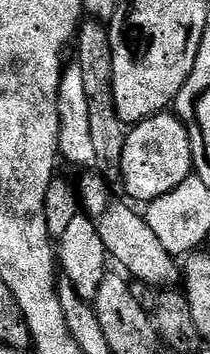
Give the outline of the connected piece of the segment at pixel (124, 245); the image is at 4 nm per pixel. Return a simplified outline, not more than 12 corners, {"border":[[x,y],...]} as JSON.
{"border":[[101,175],[80,208],[107,257],[135,281],[177,285],[179,261]]}

